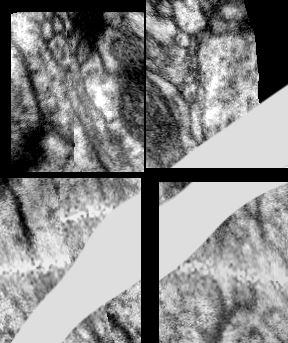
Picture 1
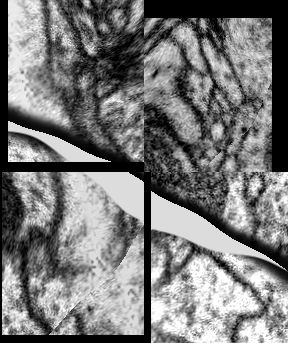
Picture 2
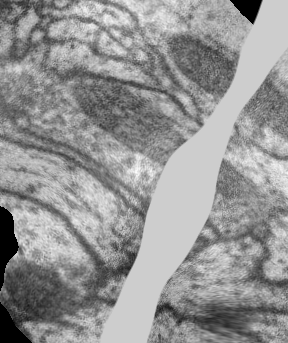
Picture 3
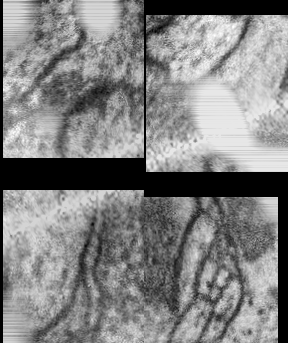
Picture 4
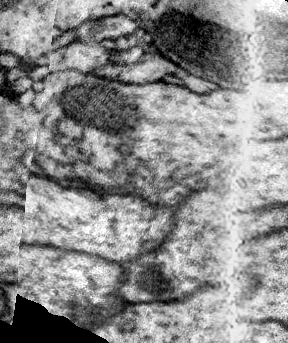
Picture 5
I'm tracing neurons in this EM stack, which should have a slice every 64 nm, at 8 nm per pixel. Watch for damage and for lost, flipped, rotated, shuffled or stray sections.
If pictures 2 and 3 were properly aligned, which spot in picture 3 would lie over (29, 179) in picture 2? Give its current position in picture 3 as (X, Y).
(68, 260)

